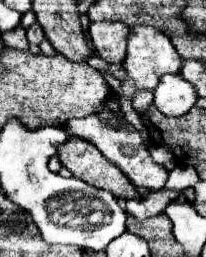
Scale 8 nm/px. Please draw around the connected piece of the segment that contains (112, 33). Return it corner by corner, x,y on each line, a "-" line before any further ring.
90,23
88,33
92,37
96,55
108,63
122,63
126,57
126,41
130,27
124,23

